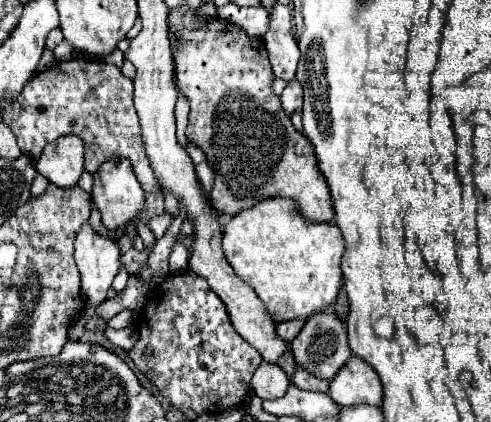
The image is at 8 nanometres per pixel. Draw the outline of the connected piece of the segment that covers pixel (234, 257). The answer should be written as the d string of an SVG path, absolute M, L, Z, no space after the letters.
M269 198L235 214L223 230L225 258L273 314L275 322L303 318L335 304L341 288L345 240L335 224L319 224L301 216L289 198Z

